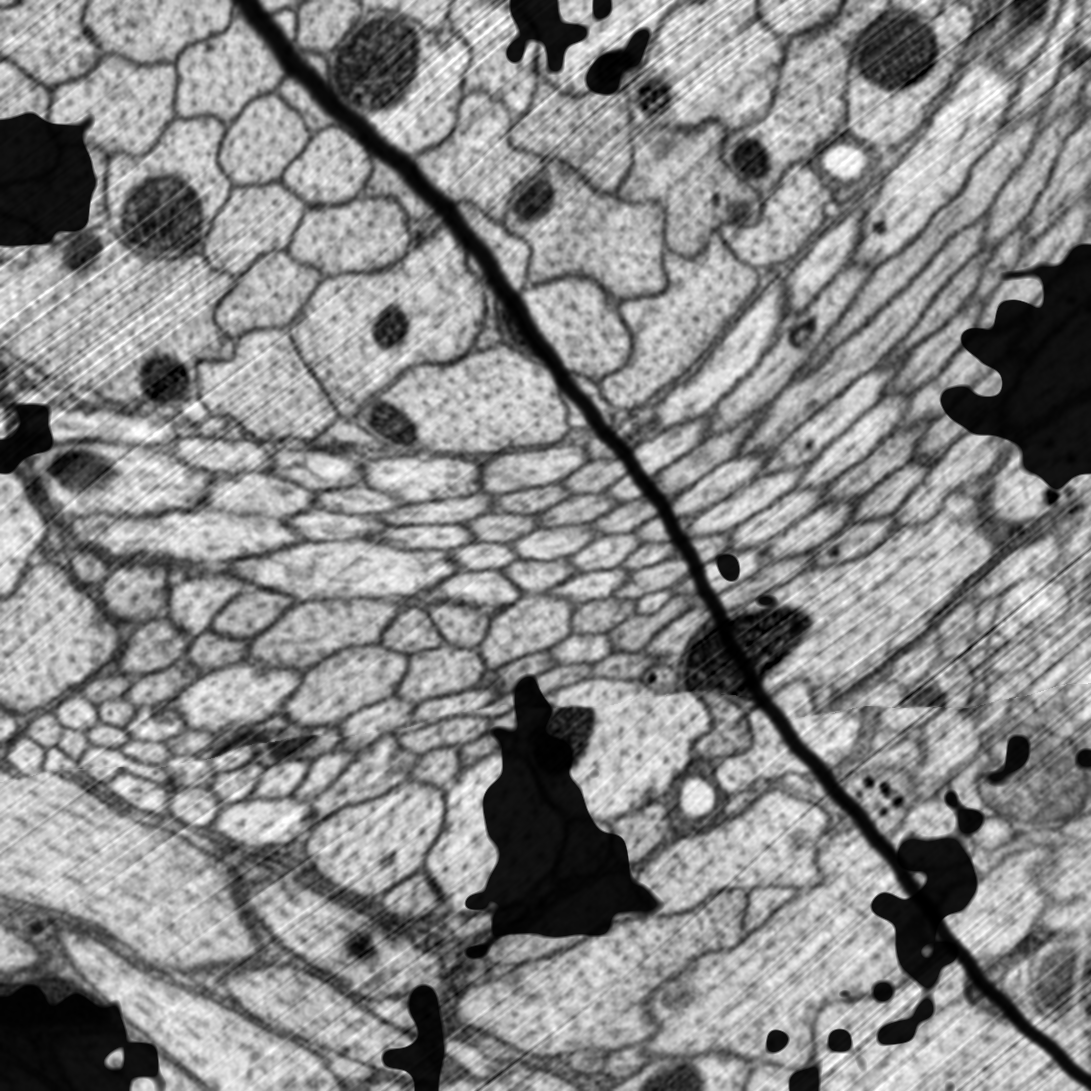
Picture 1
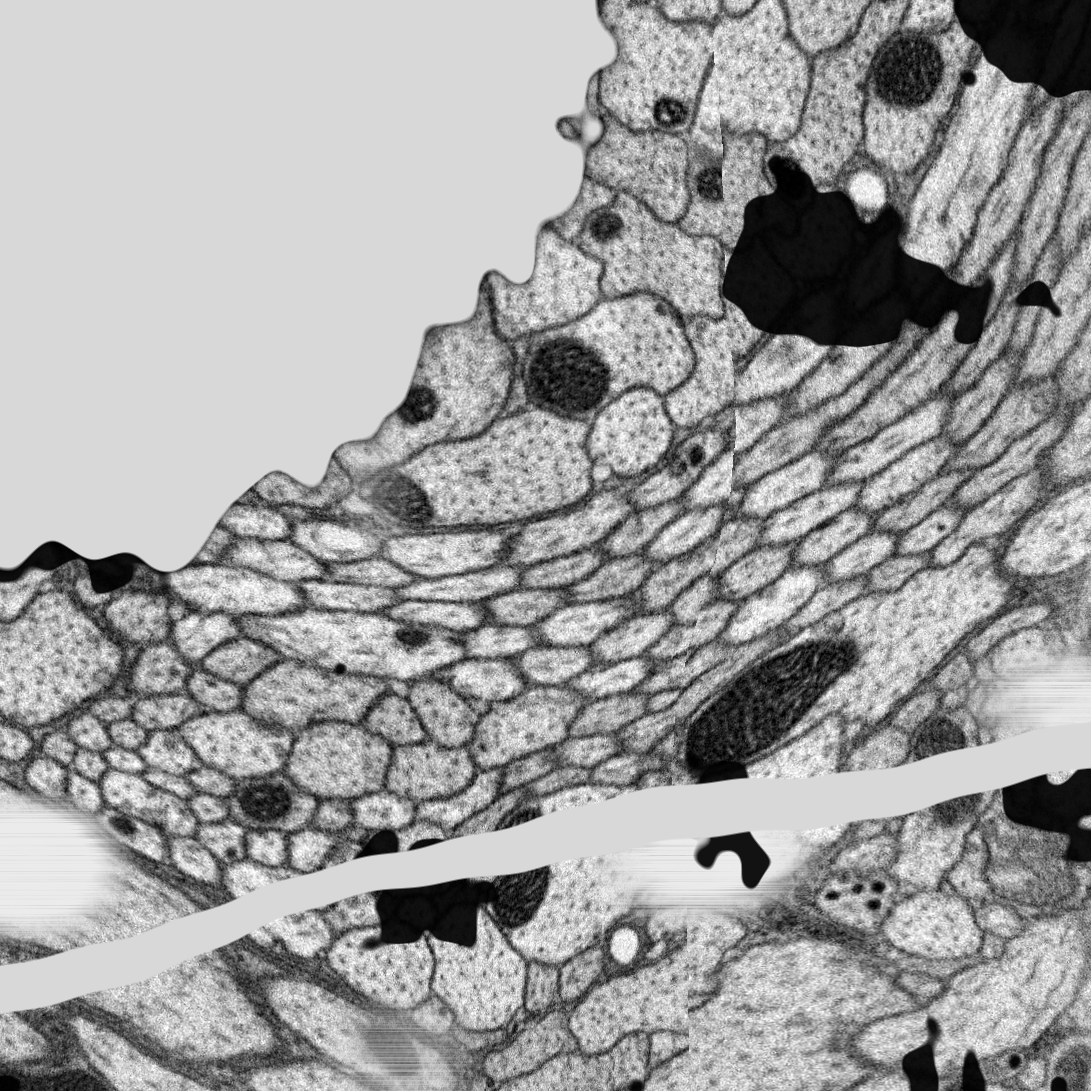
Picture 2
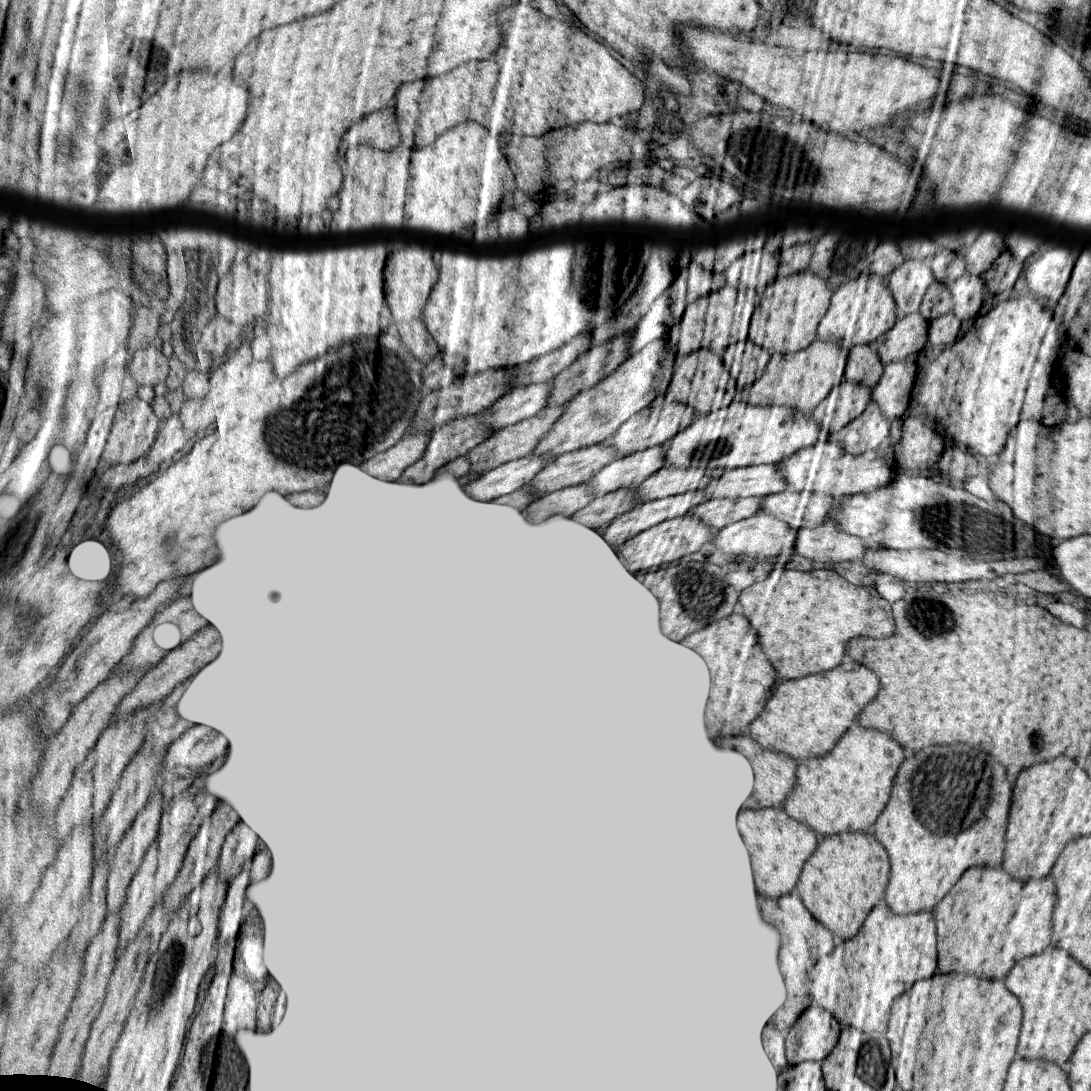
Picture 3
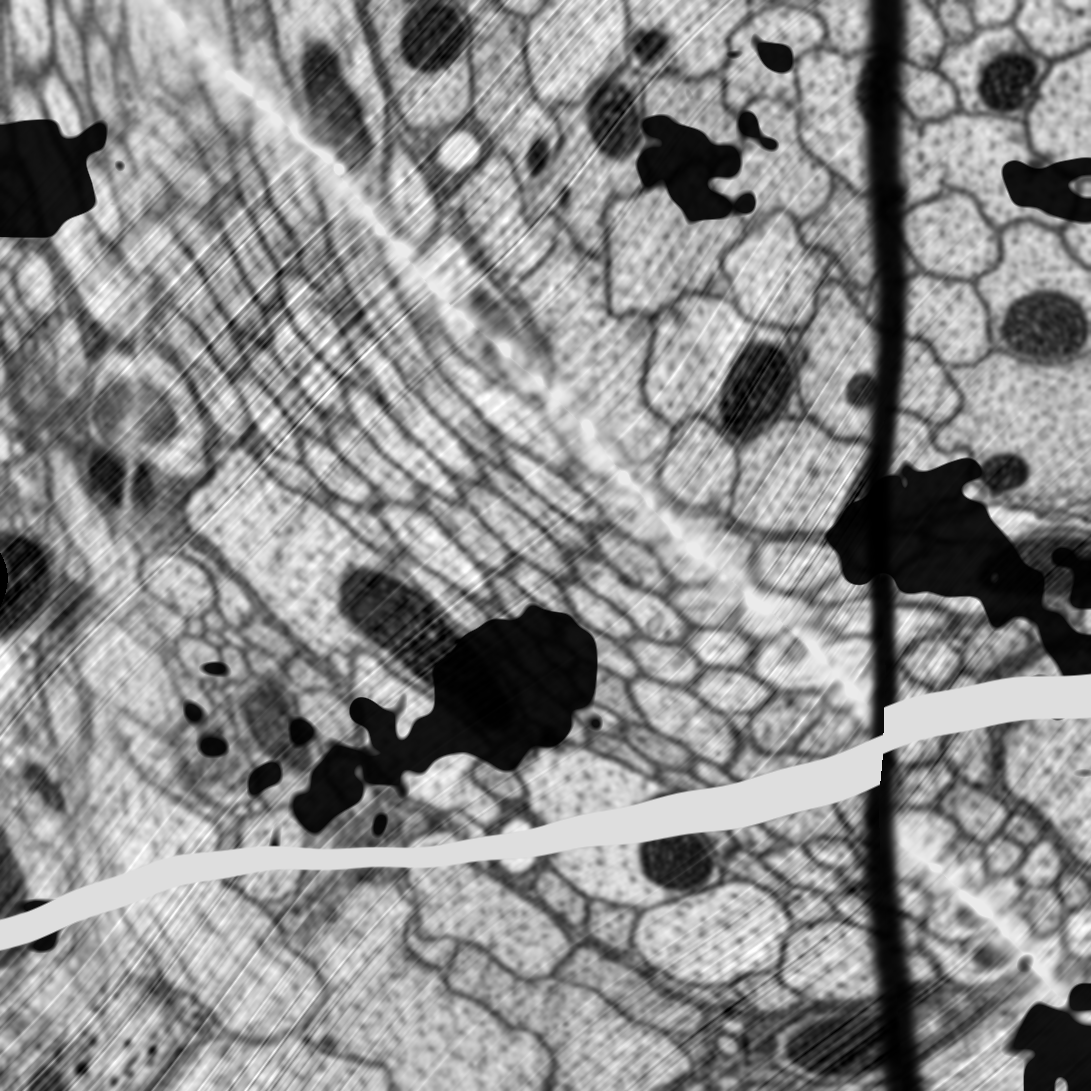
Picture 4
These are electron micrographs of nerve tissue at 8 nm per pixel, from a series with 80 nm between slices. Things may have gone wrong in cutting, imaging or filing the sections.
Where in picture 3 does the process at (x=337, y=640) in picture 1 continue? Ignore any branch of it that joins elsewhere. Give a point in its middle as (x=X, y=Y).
(x=806, y=380)

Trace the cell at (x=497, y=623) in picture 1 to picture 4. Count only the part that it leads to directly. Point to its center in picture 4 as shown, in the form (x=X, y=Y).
(x=672, y=710)

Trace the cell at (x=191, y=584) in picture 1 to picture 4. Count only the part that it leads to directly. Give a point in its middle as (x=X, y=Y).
(x=929, y=661)

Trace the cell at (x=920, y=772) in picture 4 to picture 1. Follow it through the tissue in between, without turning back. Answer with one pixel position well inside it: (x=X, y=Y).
(x=213, y=653)

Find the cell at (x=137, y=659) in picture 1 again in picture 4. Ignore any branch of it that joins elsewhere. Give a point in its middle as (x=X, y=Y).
(x=969, y=747)

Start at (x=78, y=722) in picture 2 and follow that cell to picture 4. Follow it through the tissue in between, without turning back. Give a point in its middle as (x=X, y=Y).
(x=1043, y=866)

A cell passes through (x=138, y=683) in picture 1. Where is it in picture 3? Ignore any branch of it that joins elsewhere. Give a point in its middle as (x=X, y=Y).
(x=904, y=337)

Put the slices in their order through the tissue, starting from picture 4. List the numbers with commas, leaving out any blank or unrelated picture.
4, 3, 2, 1

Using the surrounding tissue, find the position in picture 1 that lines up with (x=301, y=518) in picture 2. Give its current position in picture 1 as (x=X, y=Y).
(x=297, y=449)

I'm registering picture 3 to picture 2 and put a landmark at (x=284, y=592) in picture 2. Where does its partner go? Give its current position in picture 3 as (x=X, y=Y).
(x=814, y=476)

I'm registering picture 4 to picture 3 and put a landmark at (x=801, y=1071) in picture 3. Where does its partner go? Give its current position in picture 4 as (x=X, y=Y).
(x=914, y=58)

